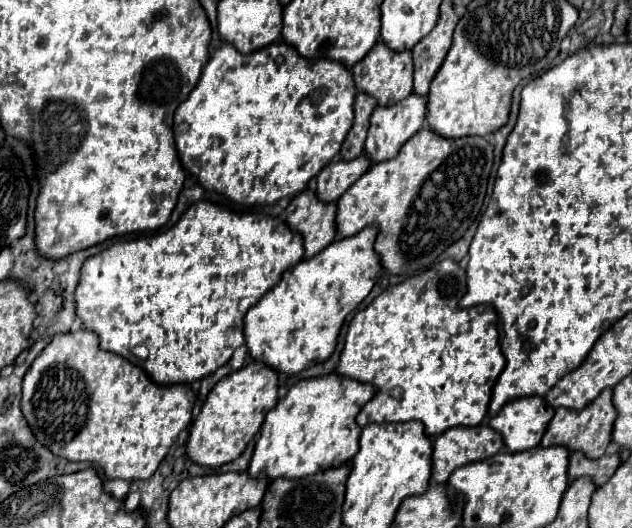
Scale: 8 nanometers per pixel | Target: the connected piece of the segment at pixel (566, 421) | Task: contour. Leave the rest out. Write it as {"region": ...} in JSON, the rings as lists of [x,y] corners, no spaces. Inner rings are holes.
{"region":[[[606,388],[596,400],[592,400],[586,408],[582,410],[570,410],[570,408],[558,408],[544,438],[542,438],[542,446],[568,446],[572,452],[582,450],[588,458],[600,458],[610,442],[612,442],[612,426],[616,420],[616,408],[612,404],[612,388]]]}

